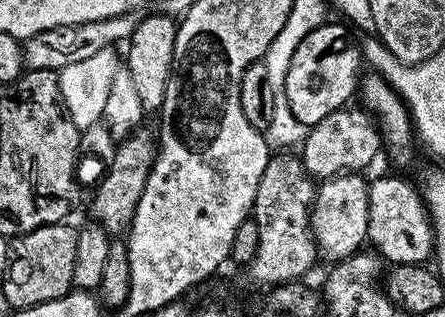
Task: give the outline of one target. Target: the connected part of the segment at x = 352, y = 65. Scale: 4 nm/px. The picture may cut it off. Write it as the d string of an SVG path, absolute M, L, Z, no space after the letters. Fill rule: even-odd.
M326 21L313 32L307 33L295 49L290 68L287 69L283 88L286 105L307 129L323 121L327 113L335 113L340 107L346 106L352 100L349 98L352 95L354 98L359 91L359 76L363 68L361 43L353 40L352 33L347 29L349 27L341 23Z

